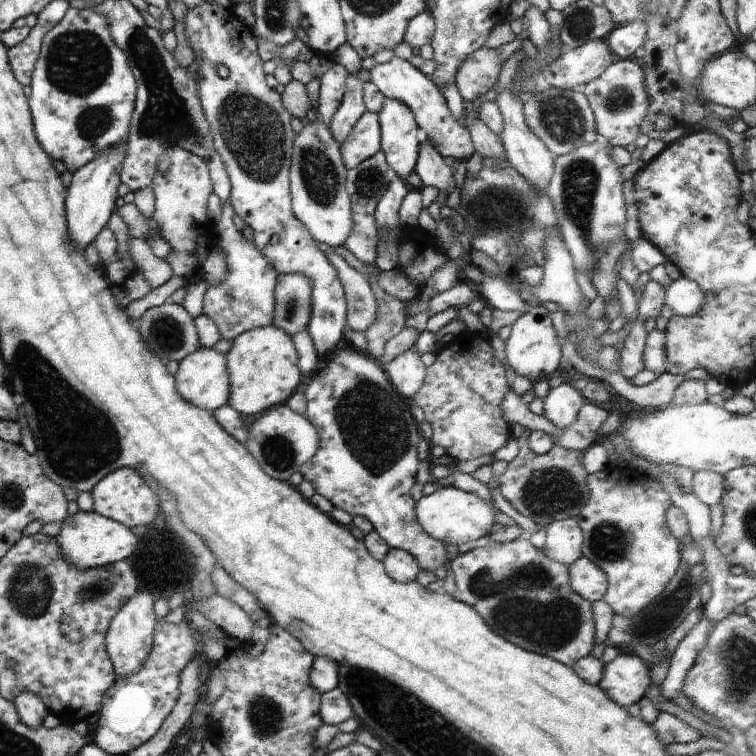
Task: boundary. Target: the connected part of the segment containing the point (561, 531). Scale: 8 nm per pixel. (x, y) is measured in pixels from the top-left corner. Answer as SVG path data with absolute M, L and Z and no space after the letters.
M576 518L561 519L552 522L544 528L546 531L546 544L543 547L544 555L552 561L572 565L581 554L583 535Z

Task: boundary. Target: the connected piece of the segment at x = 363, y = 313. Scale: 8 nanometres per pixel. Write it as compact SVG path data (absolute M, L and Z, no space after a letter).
M325 254L329 264L336 270L347 303L347 327L352 332L366 333L374 324L377 305L366 276L351 268L338 254Z

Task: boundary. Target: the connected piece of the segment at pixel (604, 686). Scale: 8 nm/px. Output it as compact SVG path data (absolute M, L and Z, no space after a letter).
M619 654L605 664L603 678L597 686L610 701L626 709L645 698L651 684L647 665L636 654Z

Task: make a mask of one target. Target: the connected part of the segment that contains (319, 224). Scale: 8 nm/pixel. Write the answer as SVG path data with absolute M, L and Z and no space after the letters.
M320 117L310 120L299 134L295 133L291 143L289 194L292 213L315 242L340 247L350 235L351 211L345 190L346 178L347 169L340 146L334 141L329 126Z

